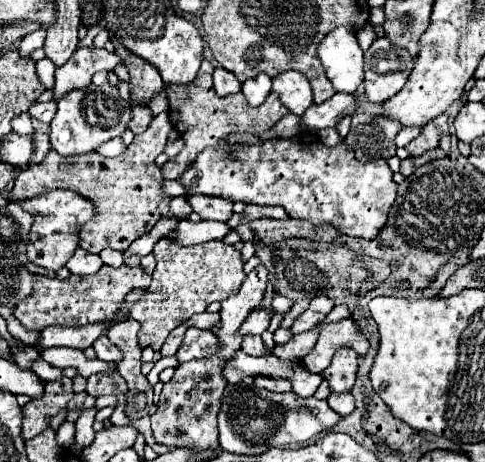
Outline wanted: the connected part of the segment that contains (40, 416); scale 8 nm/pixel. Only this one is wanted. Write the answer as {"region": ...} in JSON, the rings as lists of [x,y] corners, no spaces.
{"region":[[[61,377],[59,381],[48,381],[45,393],[39,399],[31,399],[23,411],[21,437],[31,439],[49,427],[51,417],[55,417],[69,401],[73,399],[73,381],[69,377]]]}

